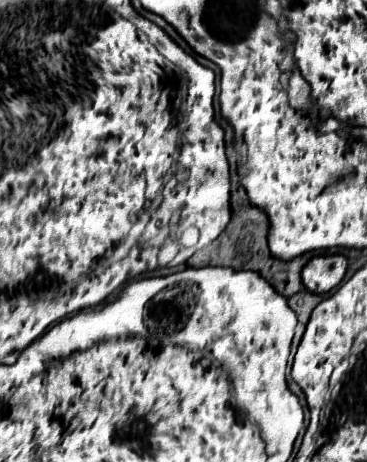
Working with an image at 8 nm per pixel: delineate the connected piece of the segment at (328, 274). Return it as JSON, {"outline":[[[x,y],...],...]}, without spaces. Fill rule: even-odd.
{"outline":[[[324,255],[314,257],[302,269],[302,283],[310,293],[326,293],[340,285],[348,269],[348,261],[344,255]]]}

